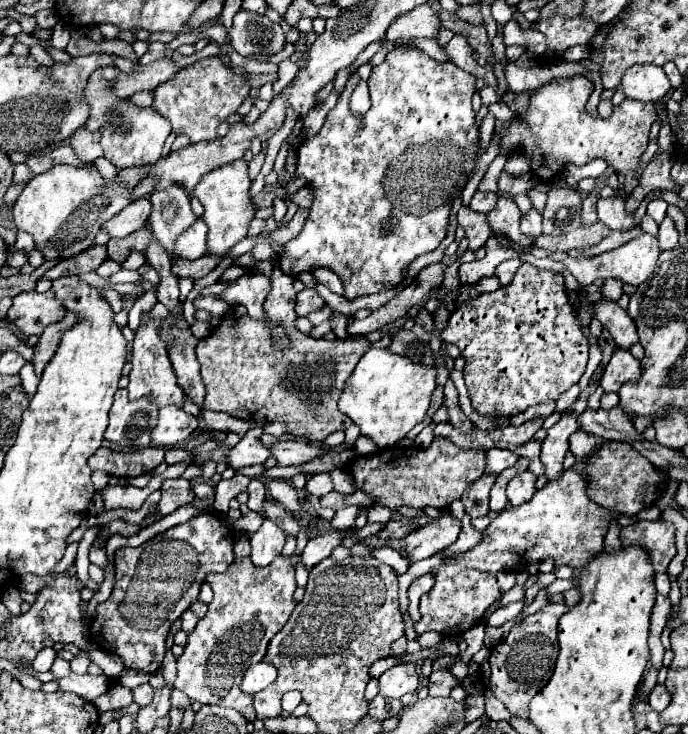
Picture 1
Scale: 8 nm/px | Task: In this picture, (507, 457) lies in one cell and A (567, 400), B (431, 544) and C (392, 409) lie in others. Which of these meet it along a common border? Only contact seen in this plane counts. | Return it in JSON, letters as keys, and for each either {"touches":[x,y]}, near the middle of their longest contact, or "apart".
{"A":"apart","B":"apart","C":"apart"}

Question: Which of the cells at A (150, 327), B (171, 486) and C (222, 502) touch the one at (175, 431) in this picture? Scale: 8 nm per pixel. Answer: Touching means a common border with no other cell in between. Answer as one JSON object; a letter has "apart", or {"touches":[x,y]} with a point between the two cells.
{"A":{"touches":[170,404]},"B":"apart","C":"apart"}

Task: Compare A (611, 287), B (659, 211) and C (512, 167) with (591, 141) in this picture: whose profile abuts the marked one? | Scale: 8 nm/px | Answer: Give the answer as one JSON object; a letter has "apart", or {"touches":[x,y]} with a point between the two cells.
{"A":"apart","B":"apart","C":{"touches":[524,157]}}

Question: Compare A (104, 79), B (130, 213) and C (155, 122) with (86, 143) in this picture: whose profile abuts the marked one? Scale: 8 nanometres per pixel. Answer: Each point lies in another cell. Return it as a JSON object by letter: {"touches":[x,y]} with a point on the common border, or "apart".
{"A":{"touches":[91,130]},"B":"apart","C":{"touches":[100,142]}}

